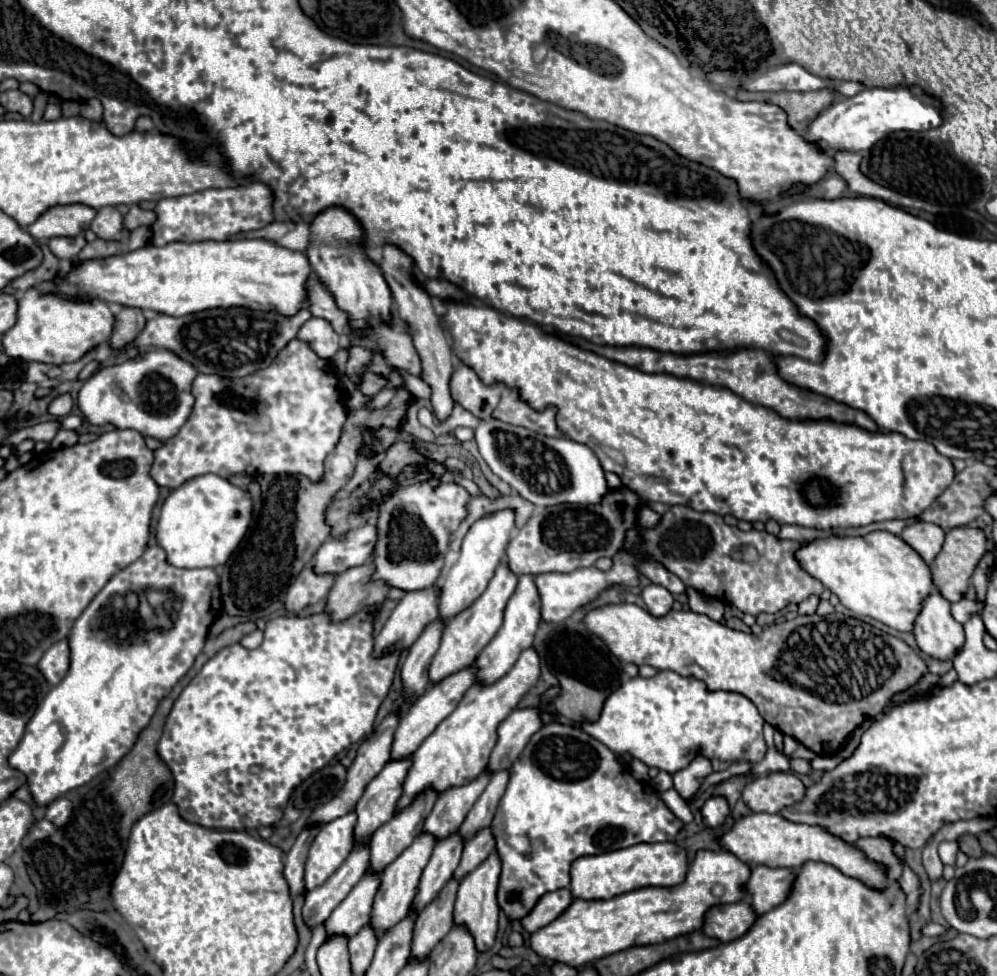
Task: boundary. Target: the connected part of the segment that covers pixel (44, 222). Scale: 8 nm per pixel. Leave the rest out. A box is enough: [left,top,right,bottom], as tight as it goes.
[29,204,97,238]

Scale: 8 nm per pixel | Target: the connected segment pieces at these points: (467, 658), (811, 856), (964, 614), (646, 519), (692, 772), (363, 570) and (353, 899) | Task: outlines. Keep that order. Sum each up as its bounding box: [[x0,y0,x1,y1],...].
[[429,562,517,684],[717,812,887,888],[951,600,981,622],[637,506,661,528],[673,756,711,800],[323,564,387,622],[325,874,379,936]]

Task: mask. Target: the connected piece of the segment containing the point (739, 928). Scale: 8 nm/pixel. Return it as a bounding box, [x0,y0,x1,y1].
[703,900,755,942]

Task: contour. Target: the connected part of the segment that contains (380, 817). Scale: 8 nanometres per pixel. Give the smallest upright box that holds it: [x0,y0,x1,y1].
[355,760,411,844]

